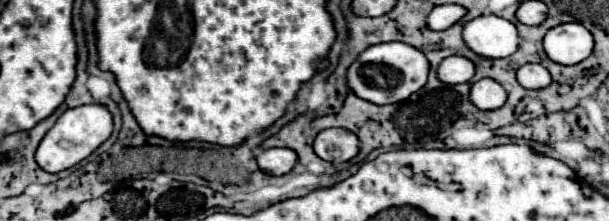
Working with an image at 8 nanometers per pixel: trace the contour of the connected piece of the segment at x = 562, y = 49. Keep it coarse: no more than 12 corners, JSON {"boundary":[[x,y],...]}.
{"boundary":[[583,24],[551,28],[543,46],[553,62],[579,64],[593,52]]}

